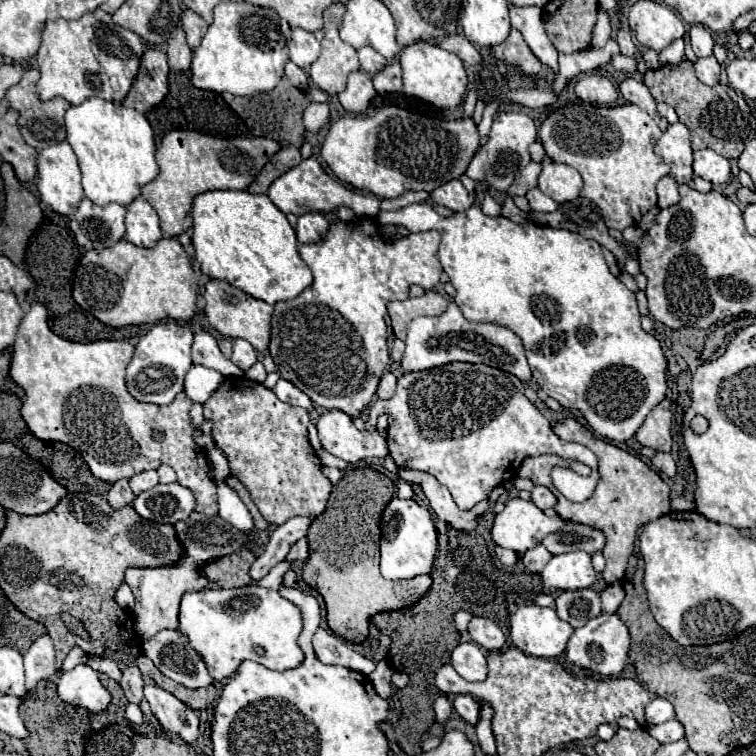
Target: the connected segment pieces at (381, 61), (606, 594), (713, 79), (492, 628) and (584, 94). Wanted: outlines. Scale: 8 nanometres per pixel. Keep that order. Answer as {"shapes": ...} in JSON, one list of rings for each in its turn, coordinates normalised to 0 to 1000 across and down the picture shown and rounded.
{"shapes":[[[[476,62],[474,65],[474,75],[476,75],[479,94],[484,94],[489,99],[497,99],[511,86],[511,78],[497,65],[492,65],[492,62]]],[[[812,771],[812,774],[802,776],[802,779],[794,784],[796,808],[799,808],[799,811],[812,811],[812,808],[820,803],[820,798],[825,795],[825,790],[828,790],[828,784],[825,784],[825,779],[823,779],[820,771]]],[[[944,73],[934,75],[934,78],[923,78],[921,83],[921,102],[931,110],[931,112],[947,112],[950,102],[952,102],[952,83],[947,81]]],[[[640,816],[624,819],[619,827],[619,837],[632,853],[638,853],[646,861],[659,861],[669,848],[669,843],[667,843],[664,832],[656,827],[656,821],[640,819]]],[[[794,99],[770,102],[767,107],[762,107],[759,120],[770,134],[791,136],[791,139],[807,139],[817,131],[815,115],[802,102],[794,102]]]]}

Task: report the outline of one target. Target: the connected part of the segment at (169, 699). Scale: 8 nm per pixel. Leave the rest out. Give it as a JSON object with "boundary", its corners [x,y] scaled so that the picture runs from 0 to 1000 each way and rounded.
{"boundary":[[[198,903],[190,906],[190,922],[201,935],[204,948],[212,954],[212,959],[220,967],[235,970],[249,985],[254,985],[259,996],[266,997],[262,987],[262,948],[254,938],[249,938],[238,925],[233,925],[228,917],[217,914],[214,909]]]}

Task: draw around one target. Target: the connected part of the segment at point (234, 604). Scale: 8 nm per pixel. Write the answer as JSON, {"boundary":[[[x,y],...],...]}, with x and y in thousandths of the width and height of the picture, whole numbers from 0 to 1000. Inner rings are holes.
{"boundary":[[[341,771],[315,779],[267,779],[243,784],[235,835],[249,843],[254,858],[272,877],[283,901],[296,901],[310,893],[325,872],[341,874],[362,888],[389,885],[402,872],[392,853],[399,835],[394,803],[378,795],[368,782],[349,779]]]}

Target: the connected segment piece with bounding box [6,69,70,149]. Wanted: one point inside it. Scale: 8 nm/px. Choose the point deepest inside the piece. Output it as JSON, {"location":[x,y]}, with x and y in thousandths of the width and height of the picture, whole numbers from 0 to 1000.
{"location":[54,164]}

